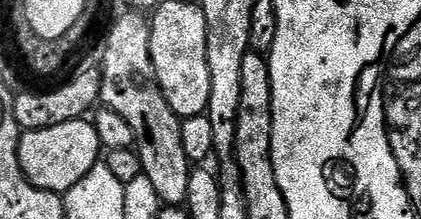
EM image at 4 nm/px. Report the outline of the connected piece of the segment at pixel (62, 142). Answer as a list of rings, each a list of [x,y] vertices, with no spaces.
[[[81,118],[62,122],[62,126],[50,126],[46,130],[24,132],[20,138],[19,153],[20,169],[35,188],[63,194],[82,182],[86,174],[90,174],[90,170],[101,159],[102,149],[95,123]]]

